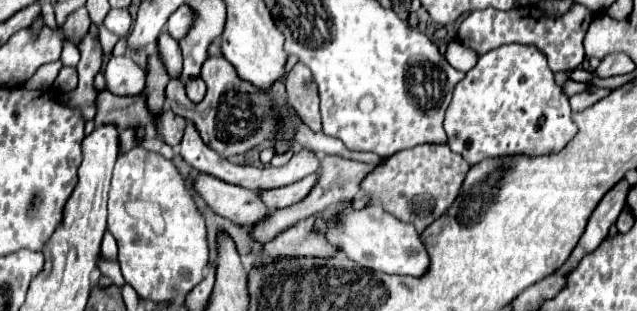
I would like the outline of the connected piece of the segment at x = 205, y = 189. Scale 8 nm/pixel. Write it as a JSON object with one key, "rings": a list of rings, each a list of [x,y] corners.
{"rings":[[[194,175],[194,185],[204,201],[224,219],[240,225],[254,227],[262,219],[268,217],[270,209],[258,199],[256,191],[222,183],[220,179],[212,179],[212,175]]]}

